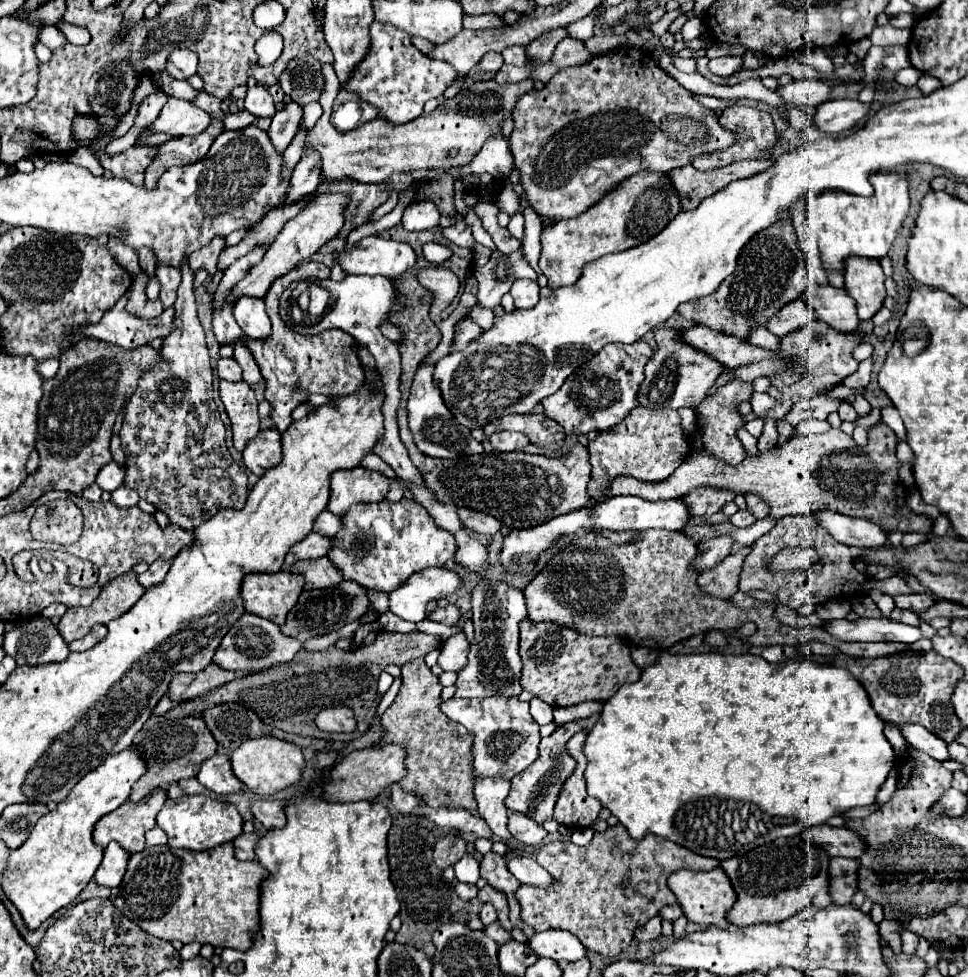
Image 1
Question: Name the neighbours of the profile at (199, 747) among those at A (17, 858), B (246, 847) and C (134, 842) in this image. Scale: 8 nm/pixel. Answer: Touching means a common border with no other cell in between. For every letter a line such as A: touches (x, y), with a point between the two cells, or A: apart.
A: touches (144, 772)
B: apart
C: touches (147, 793)

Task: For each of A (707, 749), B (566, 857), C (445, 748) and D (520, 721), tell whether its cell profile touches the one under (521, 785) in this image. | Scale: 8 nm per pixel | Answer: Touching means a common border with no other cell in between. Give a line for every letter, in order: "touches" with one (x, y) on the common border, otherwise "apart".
A: touches (595, 723)
B: apart
C: apart
D: touches (529, 765)

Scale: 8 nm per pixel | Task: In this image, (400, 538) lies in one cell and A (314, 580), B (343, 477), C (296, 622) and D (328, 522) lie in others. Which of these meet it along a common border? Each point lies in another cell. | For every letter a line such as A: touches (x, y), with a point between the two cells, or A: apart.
A: touches (337, 566)
B: touches (361, 503)
C: touches (356, 583)
D: touches (343, 528)

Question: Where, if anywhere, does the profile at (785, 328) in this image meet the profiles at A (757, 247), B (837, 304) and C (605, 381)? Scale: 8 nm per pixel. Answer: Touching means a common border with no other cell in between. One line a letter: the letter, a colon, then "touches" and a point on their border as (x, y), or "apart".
A: touches (780, 309)
B: touches (808, 306)
C: apart

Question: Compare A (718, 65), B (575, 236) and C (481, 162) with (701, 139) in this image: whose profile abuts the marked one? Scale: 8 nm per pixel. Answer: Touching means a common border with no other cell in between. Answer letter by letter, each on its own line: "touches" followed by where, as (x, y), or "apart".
A: apart
B: touches (611, 192)
C: touches (511, 152)

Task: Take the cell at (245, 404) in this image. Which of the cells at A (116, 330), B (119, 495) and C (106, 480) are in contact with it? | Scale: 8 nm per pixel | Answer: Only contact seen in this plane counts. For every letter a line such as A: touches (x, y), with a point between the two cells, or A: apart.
A: apart
B: apart
C: apart

